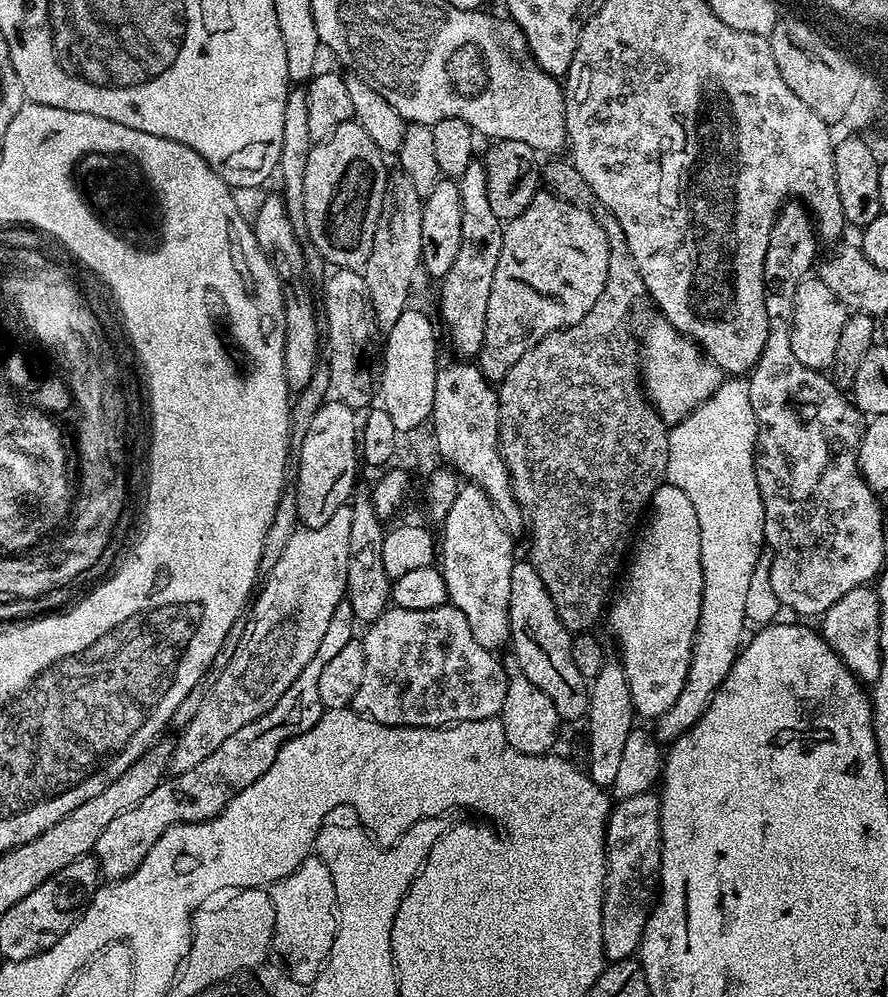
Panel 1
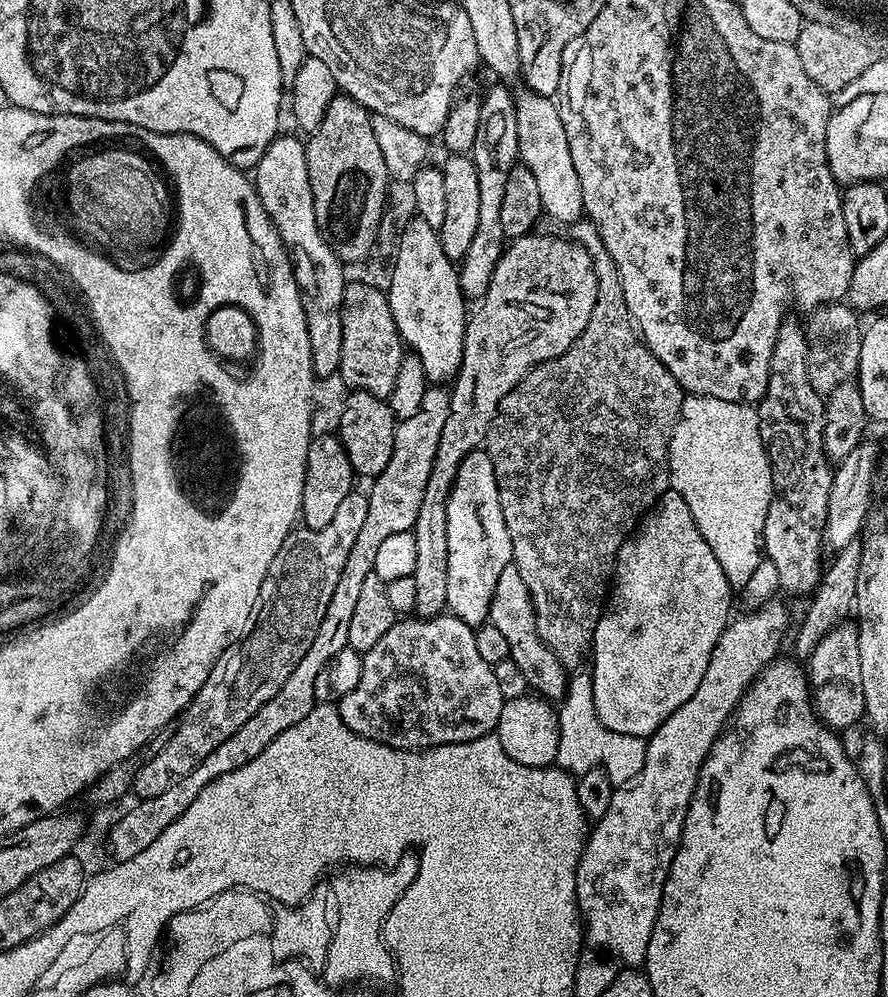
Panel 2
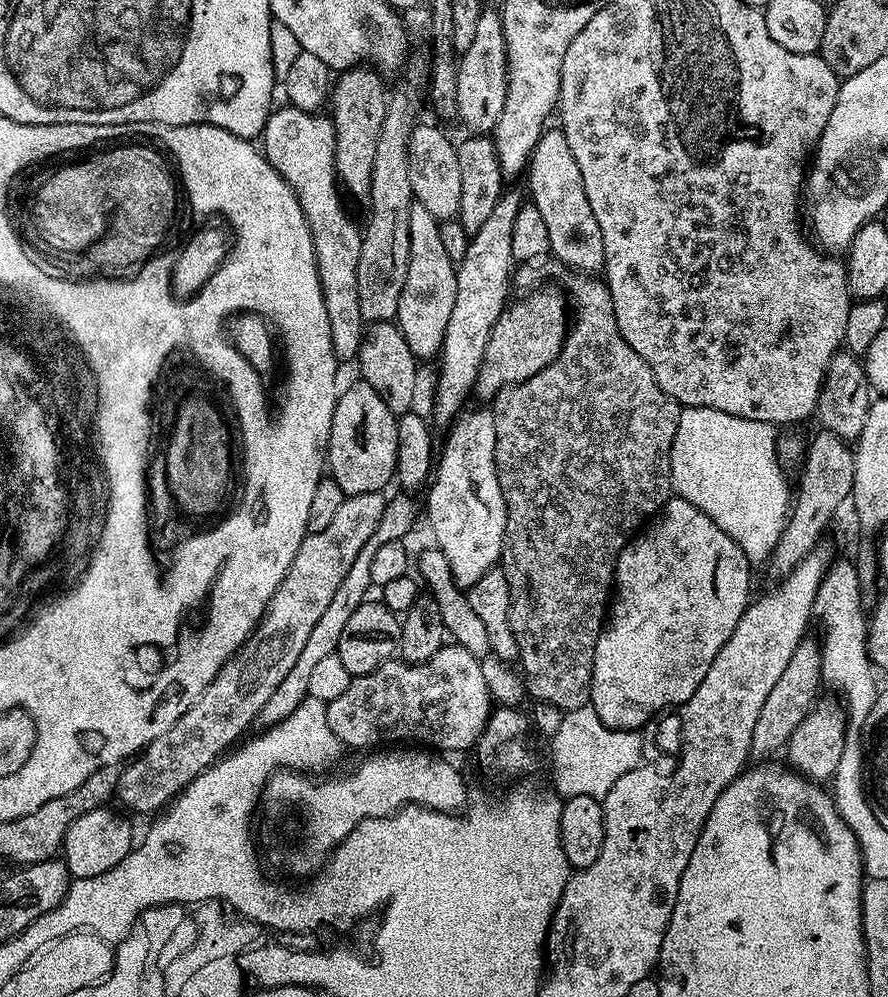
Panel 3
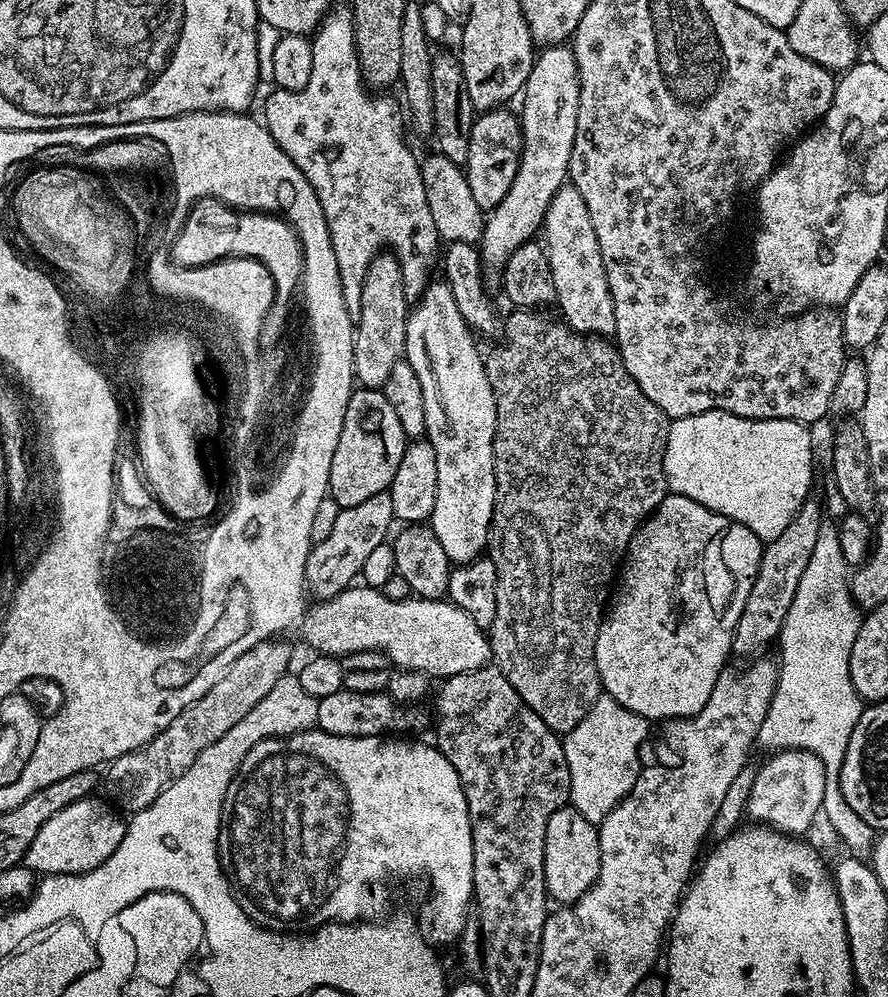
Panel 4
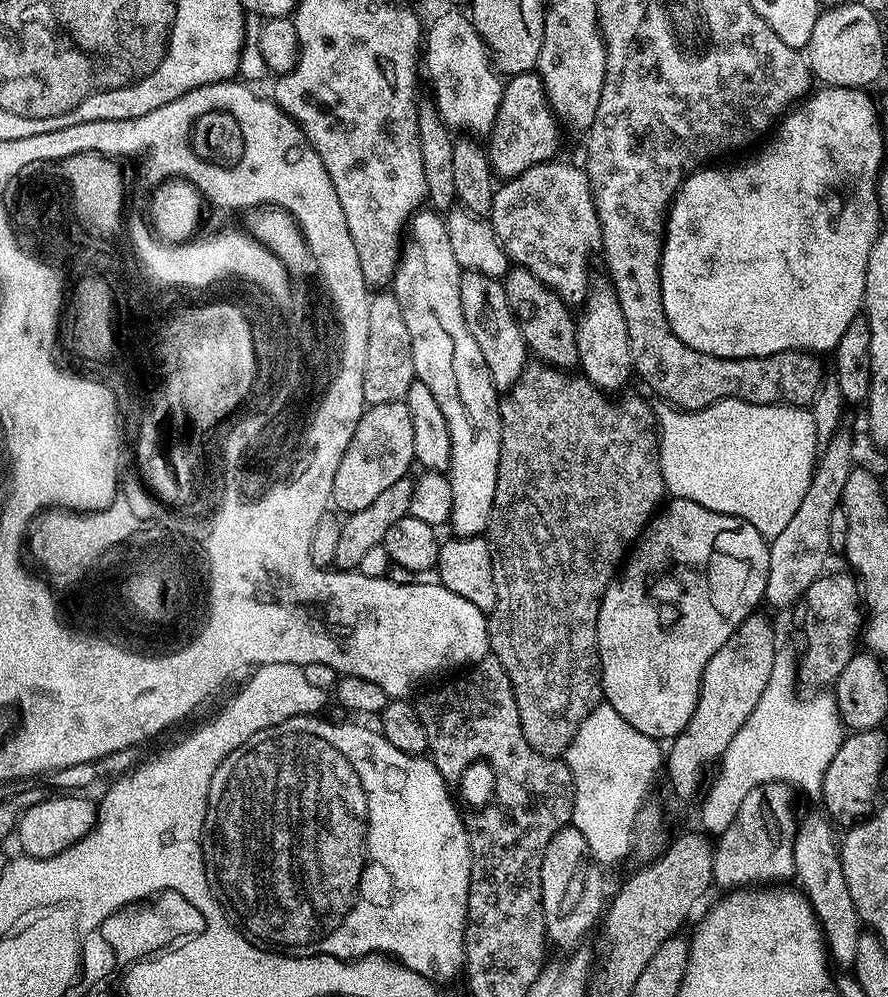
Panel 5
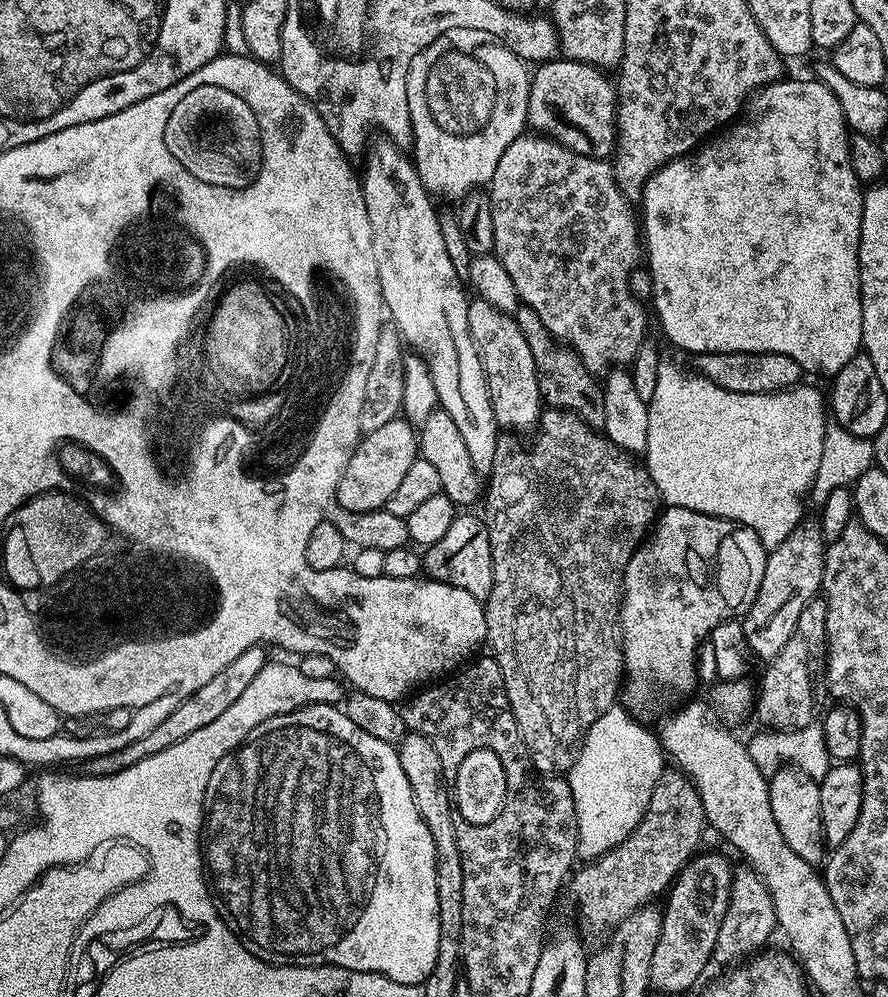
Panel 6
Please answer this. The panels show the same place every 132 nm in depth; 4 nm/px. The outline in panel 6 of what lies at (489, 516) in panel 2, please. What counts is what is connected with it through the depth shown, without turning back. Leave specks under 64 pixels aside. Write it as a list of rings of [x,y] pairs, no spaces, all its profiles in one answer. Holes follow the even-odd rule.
[[[379,139],[369,143],[363,157],[362,198],[366,202],[366,214],[370,214],[384,306],[403,343],[414,347],[411,349],[428,361],[439,407],[454,418],[454,426],[458,426],[466,441],[474,470],[487,474],[494,462],[498,425],[490,406],[480,352],[468,325],[470,296],[446,254],[438,209],[422,186],[422,178],[418,178],[415,163],[392,140]]]

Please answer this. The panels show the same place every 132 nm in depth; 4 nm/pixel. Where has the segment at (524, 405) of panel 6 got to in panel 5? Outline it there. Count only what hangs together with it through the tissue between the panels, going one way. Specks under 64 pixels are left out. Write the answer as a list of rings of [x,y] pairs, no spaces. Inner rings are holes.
[[[461,271],[460,297],[466,326],[470,334],[474,334],[474,342],[478,342],[482,358],[486,358],[486,366],[490,370],[490,378],[497,393],[503,394],[514,386],[514,382],[518,382],[530,360],[528,347],[522,338],[522,330],[518,330],[518,322],[510,310],[510,302],[506,302],[503,283],[494,278],[486,278],[484,274]]]

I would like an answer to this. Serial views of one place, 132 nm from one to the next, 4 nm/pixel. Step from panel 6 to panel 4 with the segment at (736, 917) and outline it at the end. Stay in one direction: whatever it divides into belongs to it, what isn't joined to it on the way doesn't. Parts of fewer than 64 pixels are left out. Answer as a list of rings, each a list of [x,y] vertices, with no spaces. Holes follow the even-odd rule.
[[[789,748],[777,751],[764,765],[756,768],[754,786],[750,790],[748,799],[747,815],[753,816],[753,821],[759,822],[769,828],[776,829],[777,832],[787,832],[790,836],[803,837],[804,832],[808,832],[815,822],[816,816],[822,812],[822,798],[826,794],[826,770],[822,762],[812,752],[803,752],[801,748]]]

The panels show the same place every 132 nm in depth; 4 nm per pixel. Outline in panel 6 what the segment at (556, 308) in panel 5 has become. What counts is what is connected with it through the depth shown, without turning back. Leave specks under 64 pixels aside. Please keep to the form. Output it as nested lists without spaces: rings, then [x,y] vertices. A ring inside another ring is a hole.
[[[523,306],[514,313],[516,325],[522,330],[522,338],[530,346],[530,355],[534,357],[534,370],[540,387],[540,399],[548,408],[557,408],[577,416],[582,422],[597,430],[603,429],[606,422],[604,393],[597,379],[586,370],[580,356],[566,344],[560,343],[542,326],[542,318],[534,310]]]

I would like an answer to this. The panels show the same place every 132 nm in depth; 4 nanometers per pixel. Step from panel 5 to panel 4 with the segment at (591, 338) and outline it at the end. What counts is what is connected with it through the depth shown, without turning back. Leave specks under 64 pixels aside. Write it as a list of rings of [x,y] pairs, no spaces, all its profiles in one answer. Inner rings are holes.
[[[565,182],[554,194],[546,210],[542,236],[545,236],[550,270],[554,274],[555,303],[560,304],[559,315],[563,321],[575,332],[611,337],[616,331],[614,302],[606,278],[606,266],[602,262],[602,250],[598,246],[598,234],[594,234],[590,210],[586,210],[582,194],[578,194],[571,182]]]

